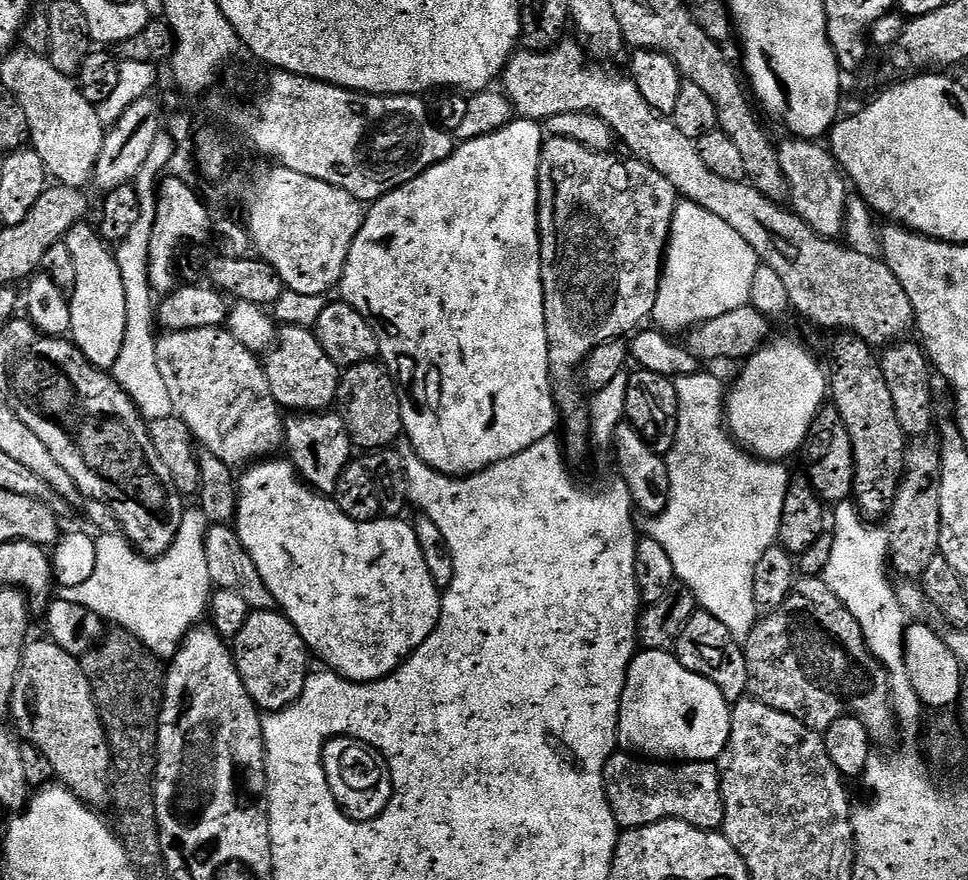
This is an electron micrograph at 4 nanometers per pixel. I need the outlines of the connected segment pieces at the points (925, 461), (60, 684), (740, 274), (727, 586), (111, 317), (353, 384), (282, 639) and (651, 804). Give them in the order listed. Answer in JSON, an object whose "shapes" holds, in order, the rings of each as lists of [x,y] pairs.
{"shapes":[[[[916,442],[904,454],[904,473],[900,476],[900,485],[896,497],[892,499],[892,507],[886,513],[886,531],[888,534],[888,554],[890,568],[897,572],[900,578],[919,578],[926,566],[934,562],[940,550],[940,454],[928,442]]],[[[47,638],[33,639],[25,643],[20,653],[20,673],[16,675],[16,685],[12,691],[13,709],[24,712],[28,708],[28,699],[32,699],[32,740],[31,743],[50,762],[55,779],[68,788],[89,806],[101,806],[109,803],[110,781],[113,779],[112,751],[108,745],[108,736],[104,733],[102,718],[90,690],[90,682],[82,670],[79,659],[62,650]]],[[[681,199],[670,226],[651,323],[665,334],[684,334],[710,318],[745,307],[750,301],[754,274],[761,266],[762,261],[742,234],[730,230],[730,226],[710,214],[710,210],[702,210],[702,206]]],[[[699,370],[696,373],[677,376],[674,383],[678,394],[678,426],[676,427],[676,441],[666,457],[668,473],[670,474],[670,494],[668,495],[668,504],[663,512],[649,523],[652,525],[649,526],[647,535],[659,542],[662,550],[666,550],[666,554],[670,554],[670,562],[676,571],[676,580],[692,591],[697,605],[714,618],[718,618],[718,622],[722,622],[722,626],[726,626],[726,630],[730,630],[730,634],[735,640],[744,642],[747,641],[758,619],[756,603],[754,602],[754,570],[758,566],[758,558],[762,558],[762,554],[766,554],[766,550],[770,550],[779,541],[780,527],[782,526],[782,506],[786,502],[790,475],[788,476],[783,463],[759,459],[745,452],[732,439],[726,427],[726,384],[724,388],[723,382],[718,377],[711,376],[705,370]]],[[[88,222],[75,224],[62,243],[74,258],[74,290],[70,293],[70,339],[95,368],[111,370],[122,351],[122,338],[126,338],[126,289],[122,286],[122,273],[118,271],[116,253]]],[[[379,361],[358,363],[341,373],[336,408],[350,434],[353,447],[359,451],[387,449],[403,435],[399,388],[396,387],[395,377]]],[[[249,611],[231,650],[236,657],[238,674],[257,708],[265,713],[281,712],[300,698],[310,675],[310,653],[304,639],[300,637],[298,630],[294,630],[283,612]]],[[[617,751],[604,767],[604,793],[621,829],[641,828],[663,820],[681,820],[695,828],[716,830],[724,823],[720,770],[707,760],[653,762]]]]}

